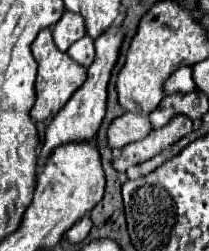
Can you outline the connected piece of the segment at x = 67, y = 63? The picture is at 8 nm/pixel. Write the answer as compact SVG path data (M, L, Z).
M44 28L34 44L32 44L32 54L38 62L38 76L36 76L36 102L32 106L32 120L34 122L44 122L54 118L62 106L68 102L68 98L86 82L86 68L74 62L66 52L60 52L52 40L50 28Z

